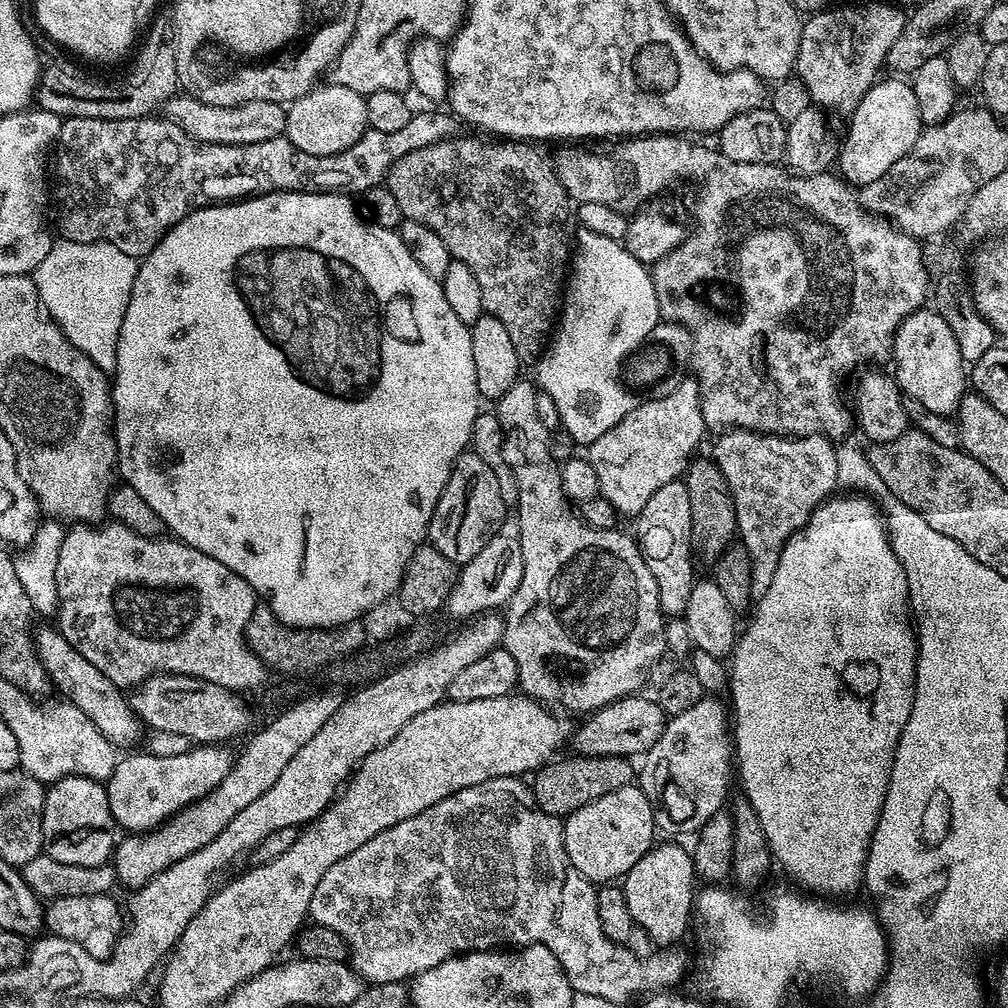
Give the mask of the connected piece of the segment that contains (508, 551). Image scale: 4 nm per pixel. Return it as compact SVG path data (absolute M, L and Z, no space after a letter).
M519 535L491 536L470 558L470 562L459 569L456 584L450 590L446 612L452 616L468 616L475 618L485 612L500 610L507 605L509 598L518 590L518 582L522 582L522 546Z

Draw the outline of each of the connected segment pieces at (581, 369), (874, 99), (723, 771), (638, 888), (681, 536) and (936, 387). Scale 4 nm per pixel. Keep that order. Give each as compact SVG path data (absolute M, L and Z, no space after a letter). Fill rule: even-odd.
M580 228L574 236L574 255L562 292L558 323L538 365L539 387L550 394L550 398L554 398L560 423L577 445L587 446L602 438L606 430L618 426L618 422L622 422L626 414L636 407L637 397L632 397L635 395L621 376L628 357L640 351L645 341L655 333L656 325L661 320L652 274L646 265L628 253L621 241L602 238L602 234L594 234L594 230Z
M904 78L884 79L877 79L847 121L848 133L840 148L838 172L852 186L863 186L882 178L882 174L886 174L886 170L890 170L890 166L894 166L894 162L898 162L898 158L902 158L902 154L906 154L910 146L914 146L922 131L922 121L911 83Z
M705 698L694 702L694 706L690 706L690 710L682 710L682 714L671 717L667 726L664 727L662 738L658 738L658 742L654 742L654 746L642 757L642 763L638 768L638 786L646 794L646 798L652 803L652 818L656 822L657 829L668 832L692 832L691 834L699 833L700 827L705 824L715 812L721 811L725 807L724 799L728 796L728 787L734 784L734 736L730 731L730 712L720 698ZM667 788L672 788L672 796L676 800L664 800L664 791Z
M660 844L648 849L646 855L638 858L634 866L622 878L622 887L626 894L626 904L630 906L630 914L634 918L637 929L645 932L652 940L657 940L657 945L672 946L684 936L684 931L689 931L690 921L694 916L694 891L692 887L698 884L698 877L692 865L692 854L687 847L680 844Z
M683 479L671 480L662 486L662 490L654 490L654 494L650 494L650 502L646 502L646 506L642 506L640 513L634 517L634 524L634 536L642 558L646 566L650 566L650 574L654 574L654 582L658 582L660 609L665 617L679 617L686 610L686 602L690 602L690 590L694 583L690 494Z
M925 306L902 321L896 331L896 337L892 339L891 359L896 360L894 380L904 396L922 402L922 406L926 406L926 410L934 410L934 414L951 417L955 413L966 391L966 361L962 358L962 354L958 354L958 342L954 342L954 334L950 331L950 326L942 322L942 318L935 310Z

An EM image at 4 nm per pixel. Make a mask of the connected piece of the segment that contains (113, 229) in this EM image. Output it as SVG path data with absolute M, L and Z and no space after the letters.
M440 112L412 114L402 130L380 133L366 130L354 146L346 151L329 156L306 154L298 150L284 136L270 142L254 142L234 146L233 144L203 144L187 136L167 118L156 120L155 115L143 120L103 120L102 118L67 117L61 123L54 145L54 228L63 239L70 242L93 244L106 242L118 246L122 254L137 258L149 256L158 242L182 218L197 208L207 208L217 202L236 202L241 198L265 192L335 192L337 194L363 194L377 187L387 177L390 169L403 156L414 150L422 150L439 140L449 139L455 133L458 122L455 117Z

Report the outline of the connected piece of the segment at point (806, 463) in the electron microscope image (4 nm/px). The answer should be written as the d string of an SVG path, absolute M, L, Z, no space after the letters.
M728 430L723 433L724 436L716 444L716 453L714 459L717 466L722 470L722 474L728 483L727 490L732 496L732 505L736 511L736 531L738 533L739 543L744 545L750 558L752 567L752 594L759 598L766 594L770 582L774 582L774 570L778 570L778 558L782 554L785 542L791 538L793 533L807 522L810 514L819 504L823 504L837 491L836 475L838 474L838 462L836 461L837 445L826 436L770 436L766 432L746 432L743 430Z

